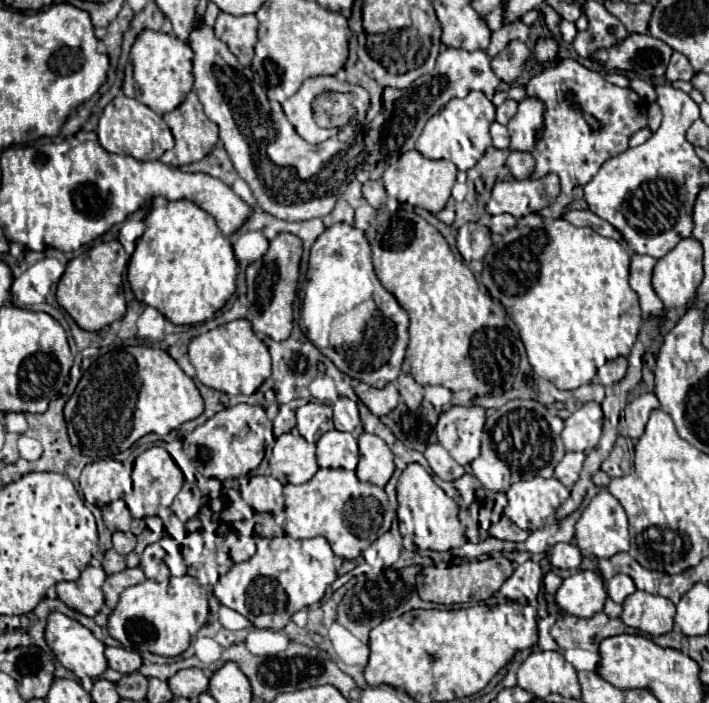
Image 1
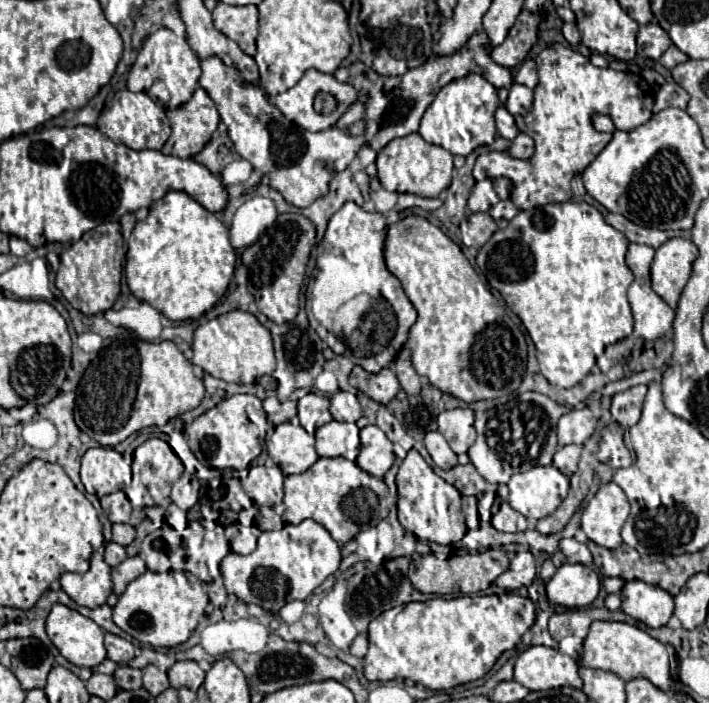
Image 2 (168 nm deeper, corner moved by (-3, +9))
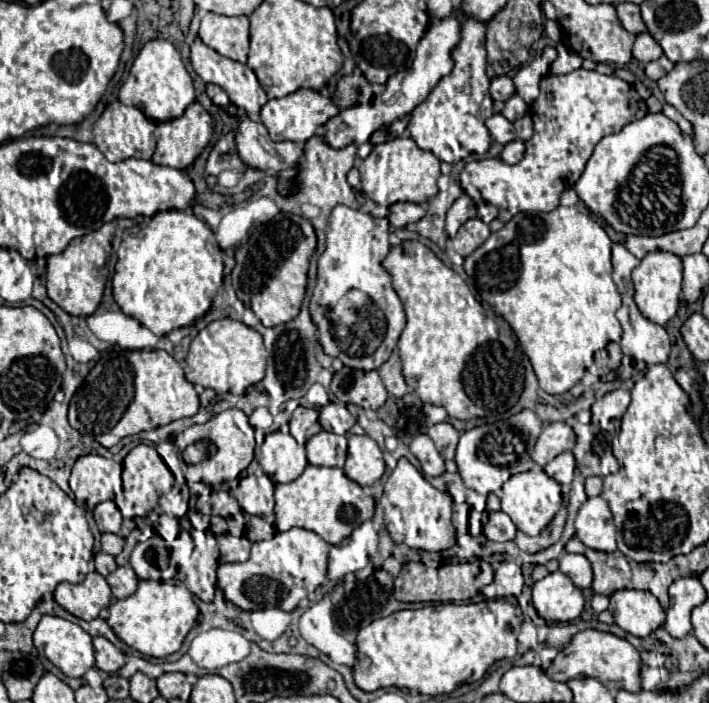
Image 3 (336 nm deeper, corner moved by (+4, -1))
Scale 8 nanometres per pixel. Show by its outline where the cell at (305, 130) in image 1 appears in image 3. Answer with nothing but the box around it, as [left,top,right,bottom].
[261,88,339,144]

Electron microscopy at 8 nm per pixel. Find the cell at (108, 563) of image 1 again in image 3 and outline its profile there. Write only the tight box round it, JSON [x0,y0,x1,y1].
[95,552,117,576]

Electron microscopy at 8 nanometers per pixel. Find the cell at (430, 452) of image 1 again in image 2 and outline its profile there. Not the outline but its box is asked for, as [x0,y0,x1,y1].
[424,430,458,470]

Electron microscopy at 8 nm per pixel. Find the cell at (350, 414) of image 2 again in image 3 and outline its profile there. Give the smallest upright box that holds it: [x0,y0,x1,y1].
[319,404,357,434]

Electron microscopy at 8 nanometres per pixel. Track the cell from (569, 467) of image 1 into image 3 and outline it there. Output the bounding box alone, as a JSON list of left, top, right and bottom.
[543,452,575,484]

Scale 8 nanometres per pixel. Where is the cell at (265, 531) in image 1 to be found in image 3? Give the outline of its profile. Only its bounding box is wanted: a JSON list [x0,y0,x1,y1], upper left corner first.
[245,516,277,544]

